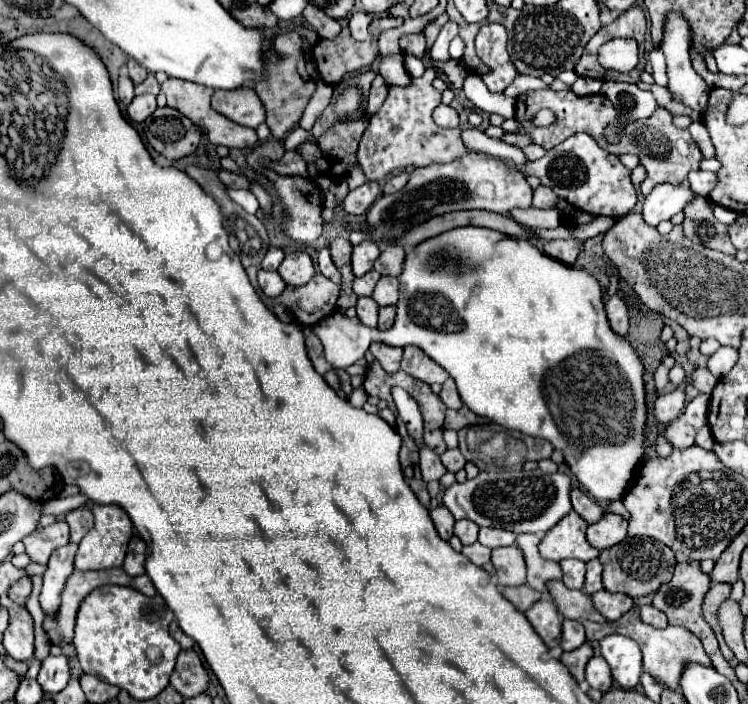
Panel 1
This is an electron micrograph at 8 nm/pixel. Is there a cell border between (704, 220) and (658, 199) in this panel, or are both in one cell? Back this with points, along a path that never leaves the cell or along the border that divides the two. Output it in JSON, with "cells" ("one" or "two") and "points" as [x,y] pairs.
{"cells":"two","points":[[683,211],[688,205],[691,205],[693,203],[694,199],[697,199],[697,196]]}

